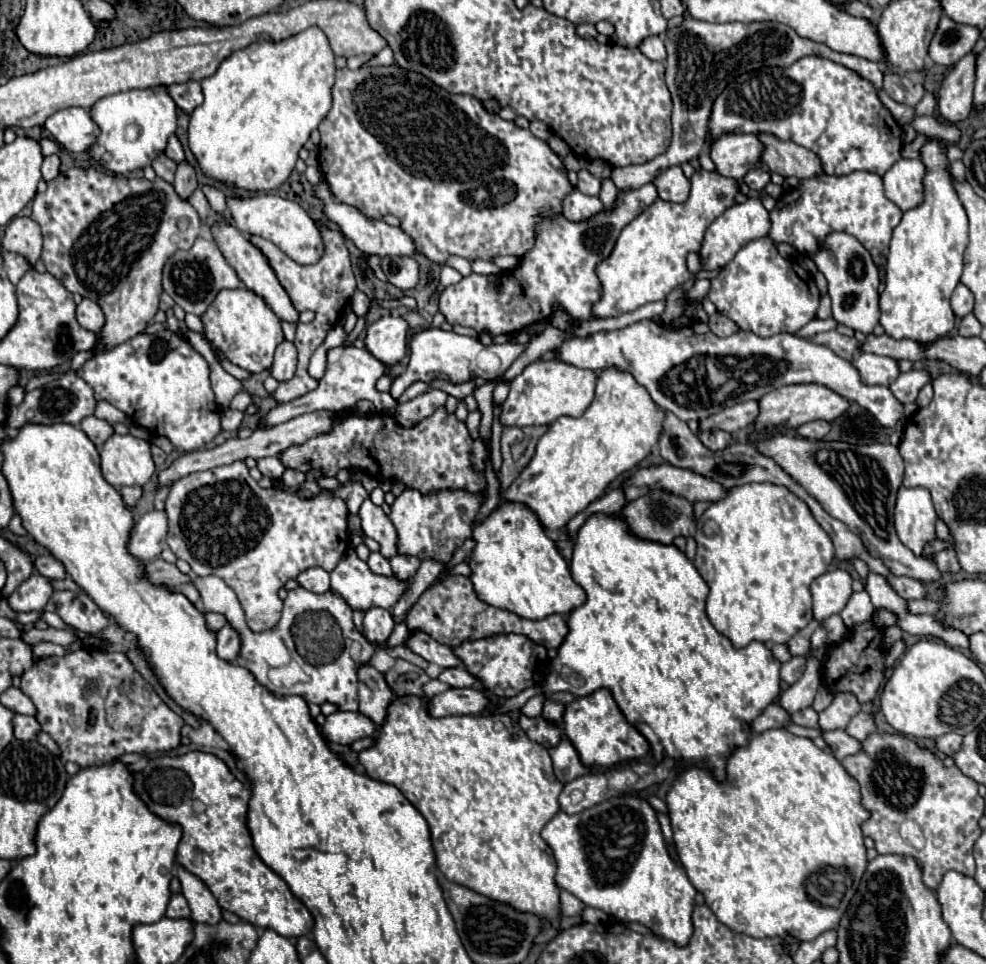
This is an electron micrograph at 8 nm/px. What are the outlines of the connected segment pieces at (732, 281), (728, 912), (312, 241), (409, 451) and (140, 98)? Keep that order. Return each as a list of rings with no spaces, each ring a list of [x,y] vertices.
[[[762,237],[746,243],[736,257],[720,269],[712,279],[708,299],[740,329],[760,337],[772,337],[778,333],[796,333],[810,323],[816,315],[820,293],[810,273],[797,262],[782,257],[770,237]]]
[[[770,729],[756,737],[752,737],[744,747],[734,747],[732,753],[726,759],[726,779],[718,781],[714,773],[706,767],[688,767],[684,769],[670,785],[666,793],[666,805],[668,805],[668,817],[670,825],[674,829],[674,845],[678,851],[678,857],[682,861],[682,867],[690,879],[690,883],[700,891],[706,899],[706,905],[712,909],[712,913],[718,917],[720,923],[730,927],[736,933],[744,933],[750,937],[786,937],[792,935],[800,941],[812,941],[820,933],[828,929],[836,929],[842,913],[846,911],[846,905],[850,903],[852,895],[858,889],[858,883],[866,871],[866,847],[864,837],[860,831],[860,823],[868,819],[868,811],[860,805],[860,791],[858,783],[844,771],[838,759],[830,755],[828,751],[818,749],[810,739],[798,737],[788,733],[786,729]]]
[[[258,193],[252,197],[226,197],[228,211],[232,215],[234,225],[240,231],[248,231],[250,235],[260,235],[274,245],[278,245],[292,261],[300,265],[312,265],[316,263],[324,253],[322,235],[316,229],[314,221],[308,217],[308,213],[294,201],[282,199],[278,195]]]
[[[444,407],[410,429],[398,425],[394,417],[380,413],[366,417],[350,415],[340,419],[330,433],[312,437],[304,445],[292,445],[280,453],[284,467],[292,467],[304,473],[310,467],[318,467],[326,475],[336,475],[338,469],[358,467],[364,473],[376,477],[396,477],[406,487],[414,487],[422,493],[430,493],[434,489],[468,489],[474,493],[484,491],[486,457],[488,451],[482,439],[472,441],[466,423],[458,421],[454,415],[448,415]]]
[[[164,87],[108,95],[94,103],[90,115],[100,127],[100,137],[90,153],[100,165],[116,175],[128,175],[150,165],[166,149],[168,137],[176,131],[176,103],[168,97]]]

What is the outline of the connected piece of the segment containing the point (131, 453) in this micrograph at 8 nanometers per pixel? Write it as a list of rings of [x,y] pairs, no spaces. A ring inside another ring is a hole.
[[[112,435],[100,451],[100,467],[104,479],[120,489],[124,485],[144,487],[156,473],[150,455],[150,443],[132,435]]]

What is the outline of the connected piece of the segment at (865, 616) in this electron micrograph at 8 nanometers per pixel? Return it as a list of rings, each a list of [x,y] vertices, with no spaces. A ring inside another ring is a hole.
[[[862,591],[862,593],[852,593],[852,597],[850,597],[848,605],[842,609],[840,617],[846,623],[846,627],[854,627],[858,623],[864,623],[864,621],[872,619],[874,611],[876,609],[874,609],[868,593]]]

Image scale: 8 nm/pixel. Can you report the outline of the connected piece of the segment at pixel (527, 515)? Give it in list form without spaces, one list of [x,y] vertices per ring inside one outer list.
[[[502,501],[486,519],[474,523],[474,549],[468,555],[470,581],[478,599],[526,619],[544,619],[552,613],[568,615],[586,601],[584,589],[570,577],[568,563],[546,535],[538,515],[524,503]]]

